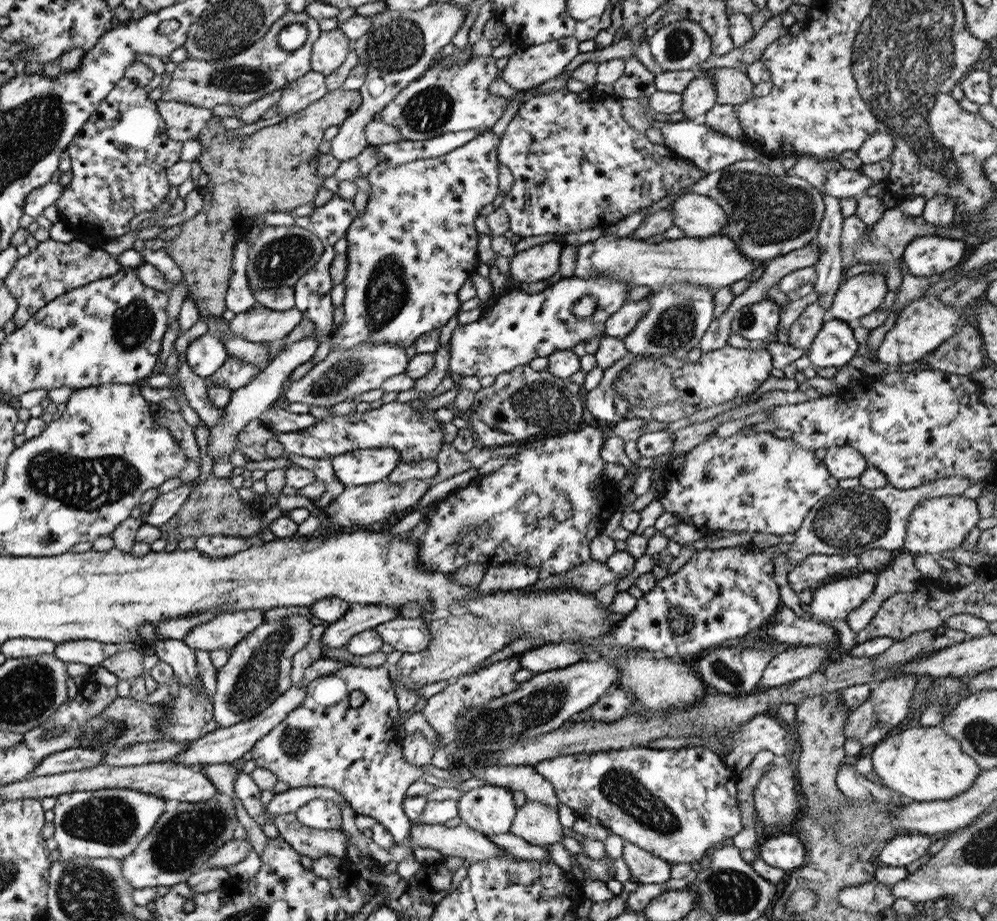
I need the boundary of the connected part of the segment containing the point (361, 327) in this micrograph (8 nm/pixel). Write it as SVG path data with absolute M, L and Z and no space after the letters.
M491 130L483 131L475 135L471 140L468 140L463 146L447 152L436 158L419 159L401 166L385 166L385 164L376 164L369 173L366 174L367 182L369 183L369 194L366 200L363 213L358 214L353 218L347 230L344 232L346 245L347 267L345 277L342 281L345 289L345 298L343 300L343 319L339 323L336 331L329 335L331 338L331 350L348 349L359 343L391 343L405 348L413 344L414 340L443 326L449 318L456 316L460 311L461 304L457 301L457 293L465 280L468 279L471 273L474 272L478 263L477 255L477 237L478 234L473 228L473 220L480 216L479 210L485 204L491 203L497 195L497 160L496 149L500 138Z

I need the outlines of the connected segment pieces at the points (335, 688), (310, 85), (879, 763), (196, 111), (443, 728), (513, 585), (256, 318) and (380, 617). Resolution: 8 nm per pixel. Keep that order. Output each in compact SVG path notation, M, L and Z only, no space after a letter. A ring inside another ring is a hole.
M348 664L333 674L310 680L306 685L303 702L287 713L275 728L255 741L250 750L252 759L257 767L271 772L277 781L287 784L289 789L323 786L338 791L354 810L354 814L371 816L390 832L393 842L401 842L408 836L411 826L410 820L403 812L402 800L407 788L420 780L425 770L411 766L411 763L402 757L402 740L395 729L400 712L397 710L397 701L391 685L390 668L387 665L362 667ZM352 690L364 694L364 701L358 707L346 705L348 694Z
M309 70L303 77L295 79L294 82L281 89L280 100L275 106L279 107L278 114L288 117L291 113L316 102L327 92L323 75Z
M938 726L912 727L903 731L892 731L883 741L875 744L869 756L873 777L883 787L905 796L910 801L925 802L945 800L963 794L971 787L975 777L980 773L979 765L961 750L959 742L945 734Z
M158 100L156 109L163 119L165 134L180 143L196 139L199 131L212 117L210 109L190 106L183 102Z
M513 654L511 657L496 661L476 672L473 671L466 675L458 676L450 680L443 691L432 695L425 701L426 705L423 706L420 712L423 714L429 726L433 728L447 746L451 744L455 738L455 717L462 715L462 712L470 708L470 706L486 705L491 699L499 698L519 686L519 683L515 683L511 679L513 673L520 669L518 660L516 659L517 657L518 654Z
M501 564L486 568L483 578L476 587L476 595L489 594L496 590L523 589L541 576L535 568L527 568L525 564Z
M256 304L245 312L234 314L228 321L228 330L249 342L264 343L282 339L302 318L302 312L295 307L277 311Z
M352 604L337 621L325 625L321 634L321 648L341 649L355 634L375 629L382 622L395 619L397 606L380 604Z

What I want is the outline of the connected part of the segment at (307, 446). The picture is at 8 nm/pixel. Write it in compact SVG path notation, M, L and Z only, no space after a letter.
M391 401L384 403L379 408L369 409L362 413L349 413L341 416L329 416L319 419L313 426L305 428L297 432L273 432L273 439L281 443L285 452L292 455L299 455L307 458L330 459L338 454L357 449L371 448L394 448L399 455L399 463L417 462L418 460L435 460L437 452L441 450L441 445L444 444L441 437L441 424L437 422L434 411L431 409L414 409L409 403L401 403Z

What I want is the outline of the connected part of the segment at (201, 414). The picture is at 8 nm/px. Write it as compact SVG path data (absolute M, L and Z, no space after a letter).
M186 362L181 363L176 374L179 377L181 390L185 395L184 400L195 411L202 424L211 428L220 424L224 415L224 408L214 408L206 393L207 378L197 376Z

